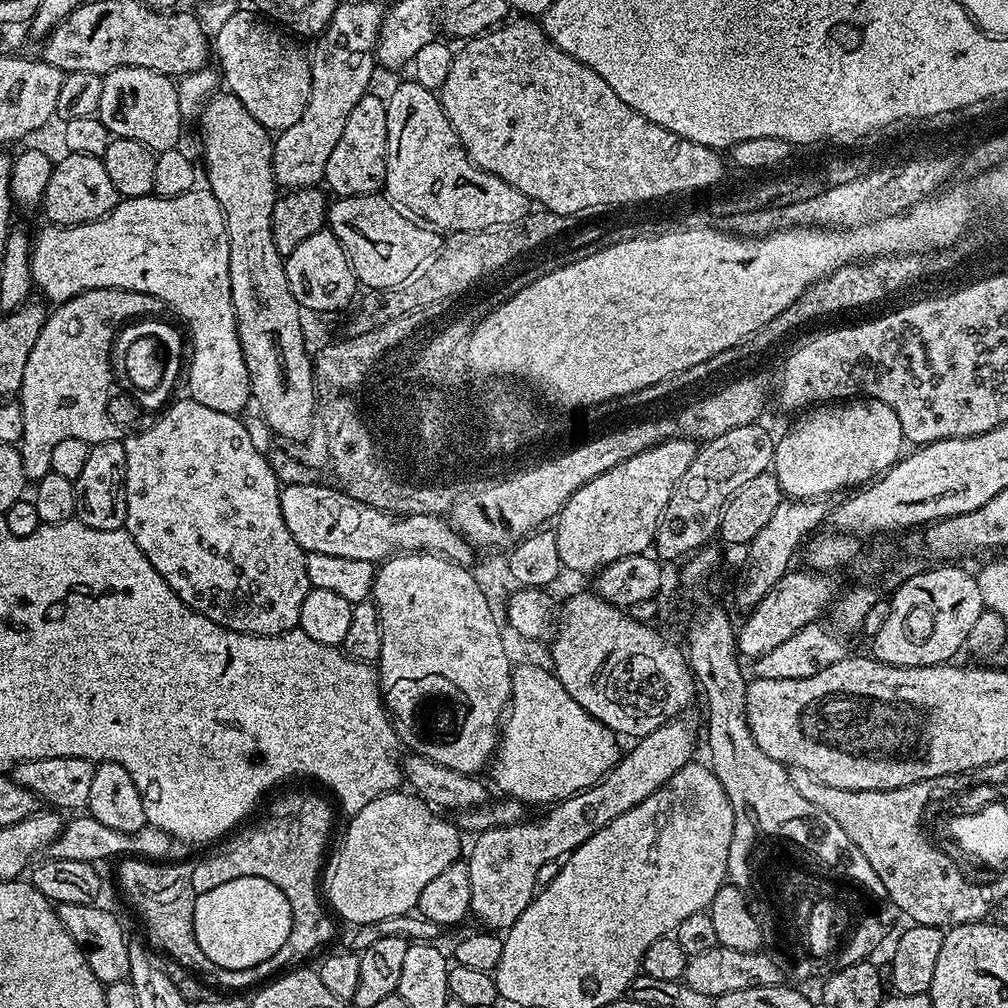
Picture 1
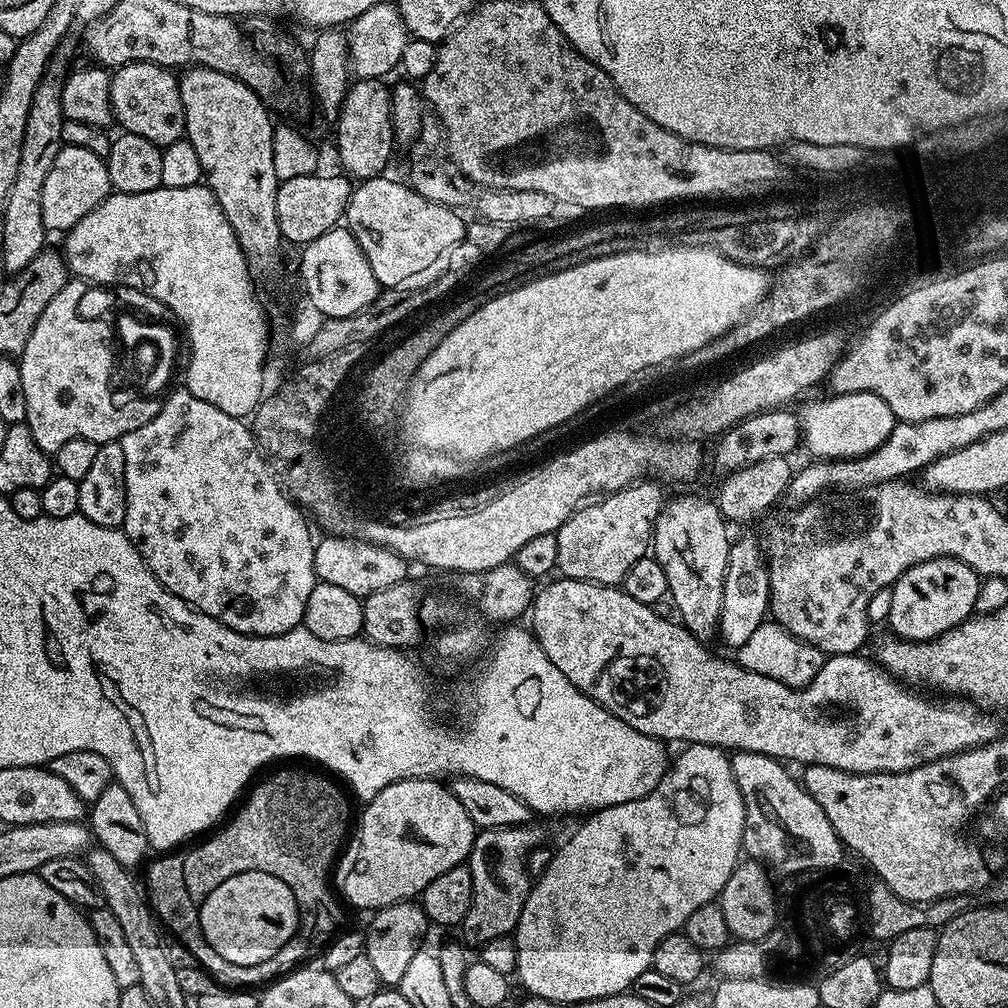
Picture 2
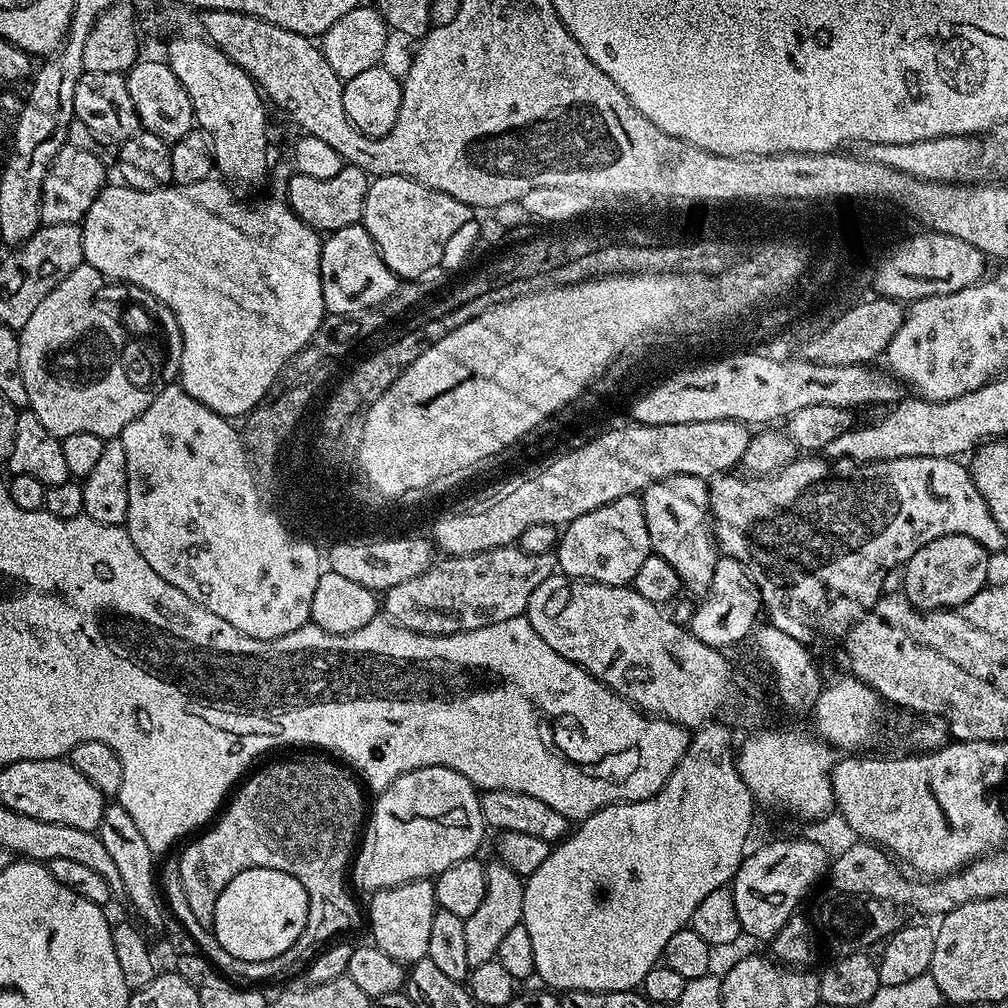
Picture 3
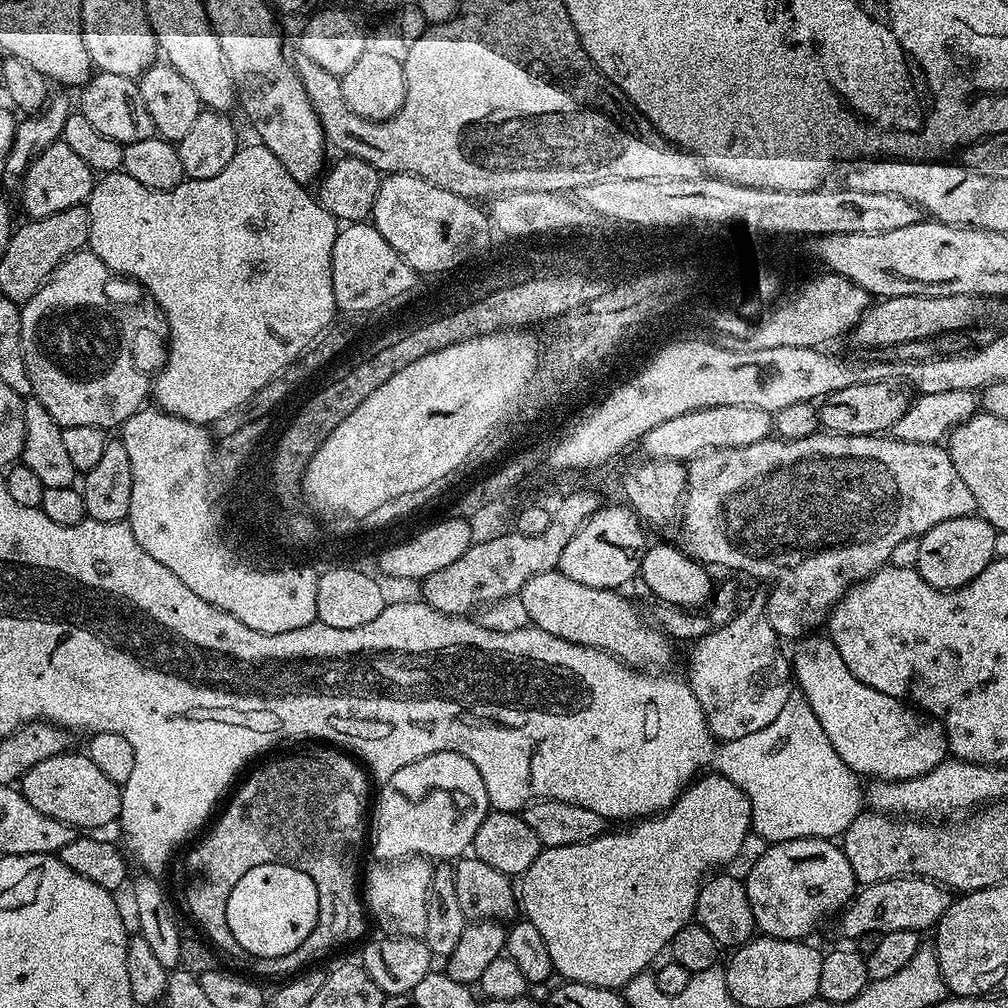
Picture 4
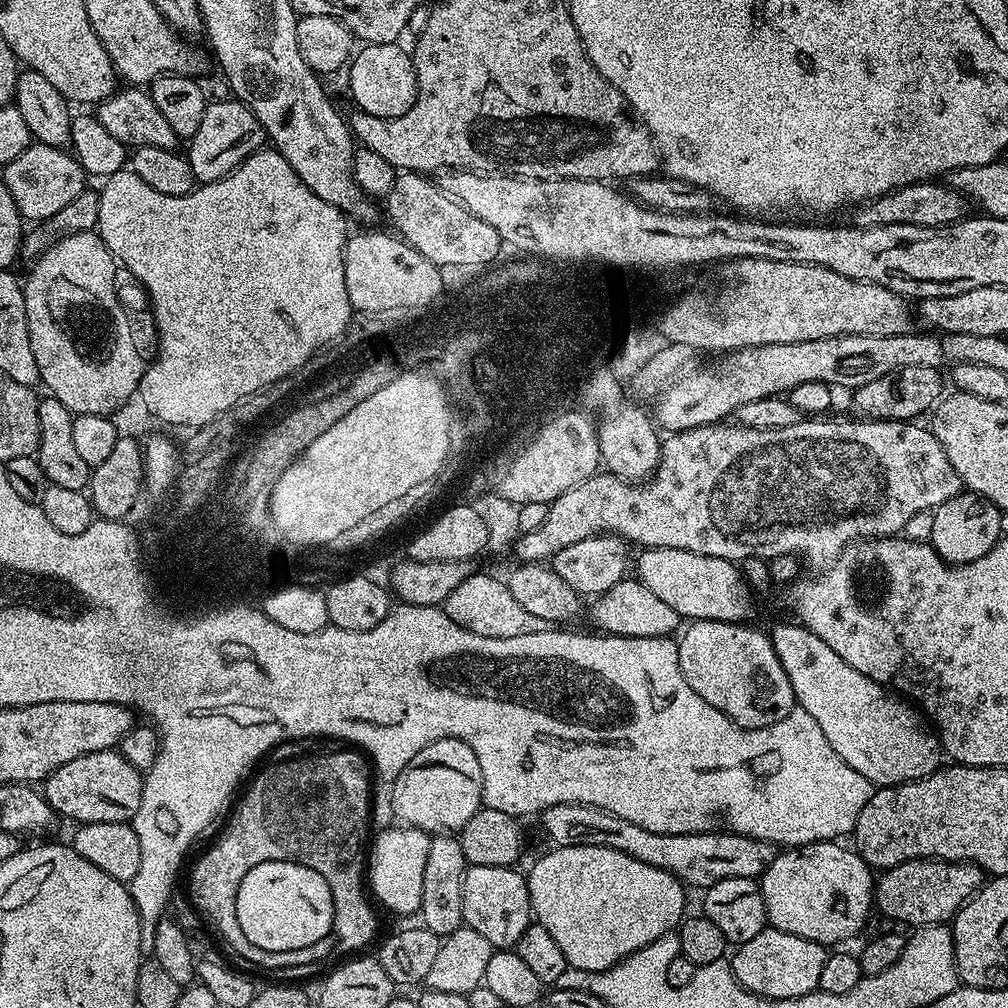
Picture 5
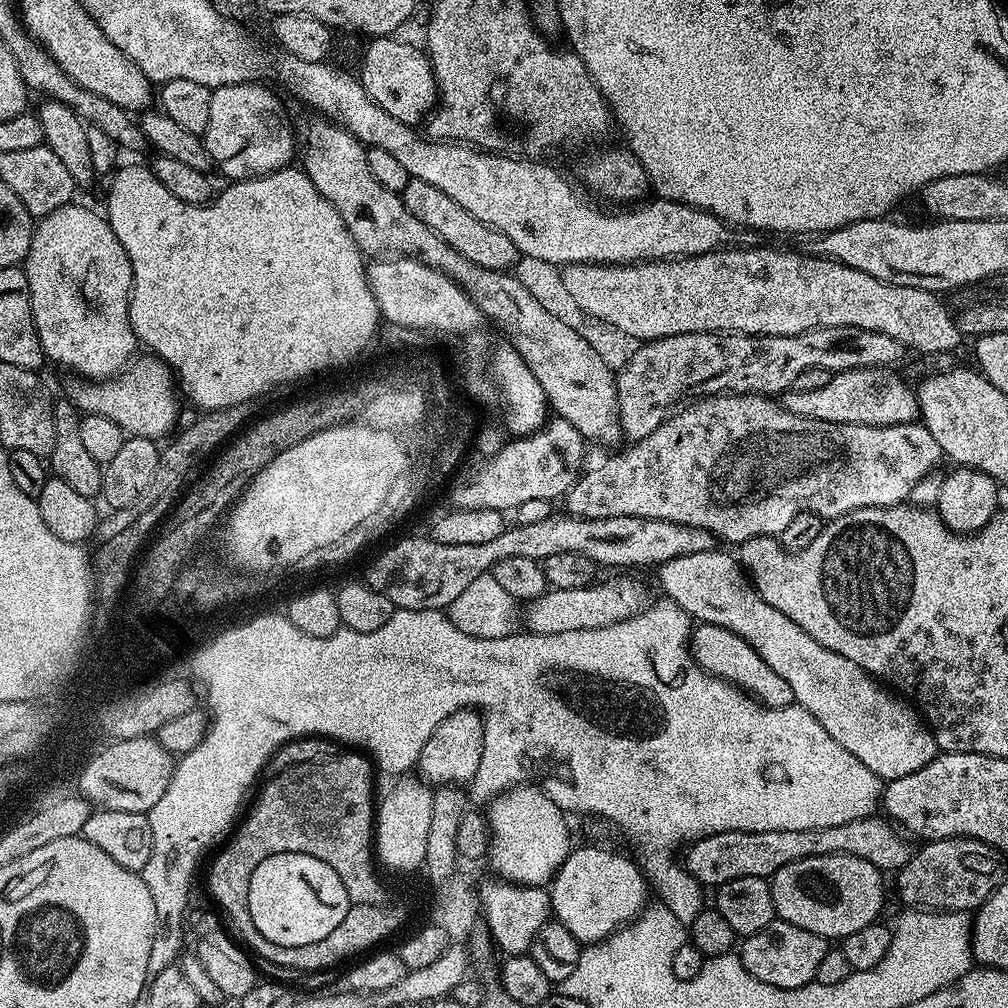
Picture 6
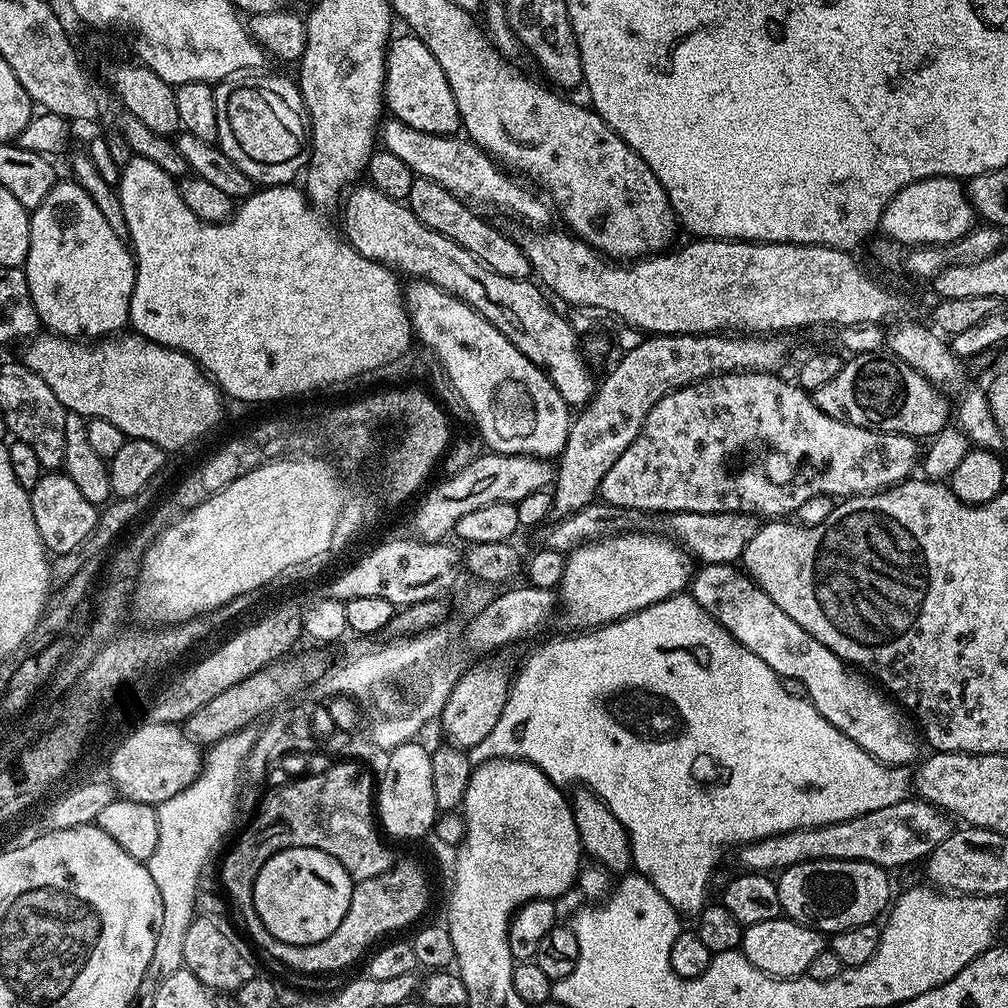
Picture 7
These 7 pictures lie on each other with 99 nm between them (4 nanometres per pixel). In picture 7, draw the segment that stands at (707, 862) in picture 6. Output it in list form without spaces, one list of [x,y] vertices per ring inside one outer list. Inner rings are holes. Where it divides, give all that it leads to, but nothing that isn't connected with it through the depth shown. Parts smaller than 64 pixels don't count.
[[[905,798],[894,806],[882,806],[882,810],[874,810],[858,818],[839,820],[836,824],[823,824],[820,828],[800,828],[796,832],[783,832],[777,836],[755,840],[753,844],[743,845],[739,849],[741,864],[739,867],[749,872],[772,874],[807,860],[869,860],[885,870],[904,868],[915,860],[923,861],[954,831],[953,825],[948,823],[950,823],[949,817],[935,804],[927,804],[919,798]]]

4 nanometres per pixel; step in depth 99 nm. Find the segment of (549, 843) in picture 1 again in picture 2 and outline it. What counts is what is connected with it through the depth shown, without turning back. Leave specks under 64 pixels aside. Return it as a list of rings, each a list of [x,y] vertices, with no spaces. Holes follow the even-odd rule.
[[[539,822],[523,824],[522,826],[506,826],[505,828],[486,828],[477,831],[476,841],[472,843],[472,849],[466,861],[472,879],[472,901],[462,925],[462,931],[464,931],[462,940],[465,945],[483,946],[494,938],[515,933],[516,923],[522,914],[522,906],[526,902],[530,887],[526,863],[528,854],[544,843],[544,828]]]

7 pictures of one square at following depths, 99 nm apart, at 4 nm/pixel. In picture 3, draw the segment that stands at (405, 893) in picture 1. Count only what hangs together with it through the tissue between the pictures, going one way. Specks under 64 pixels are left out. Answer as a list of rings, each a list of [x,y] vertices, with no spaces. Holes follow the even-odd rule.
[[[446,766],[400,773],[386,791],[375,797],[376,805],[371,805],[366,842],[359,845],[350,869],[351,883],[361,884],[365,893],[371,894],[411,880],[438,877],[454,862],[473,859],[486,833],[480,797],[475,784]]]

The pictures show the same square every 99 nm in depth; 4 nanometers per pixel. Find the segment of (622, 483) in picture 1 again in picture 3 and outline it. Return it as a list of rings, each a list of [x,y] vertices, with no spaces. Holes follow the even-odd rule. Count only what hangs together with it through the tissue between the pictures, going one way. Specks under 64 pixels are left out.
[[[639,495],[623,496],[598,510],[590,510],[578,518],[574,518],[563,529],[554,555],[559,571],[573,580],[591,580],[593,584],[609,584],[610,586],[628,586],[638,574],[642,562],[653,555],[650,542],[650,530],[646,530],[644,502]]]

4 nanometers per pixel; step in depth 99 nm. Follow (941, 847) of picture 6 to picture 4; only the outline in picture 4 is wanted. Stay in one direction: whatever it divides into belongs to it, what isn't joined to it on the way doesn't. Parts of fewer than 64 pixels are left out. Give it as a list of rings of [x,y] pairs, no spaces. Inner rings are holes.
[[[895,876],[889,880],[879,880],[863,885],[839,913],[840,932],[848,942],[856,942],[852,940],[868,936],[871,932],[883,934],[894,930],[914,930],[923,933],[924,928],[935,929],[936,923],[942,914],[946,914],[952,902],[949,889],[934,880],[925,880],[922,876]]]

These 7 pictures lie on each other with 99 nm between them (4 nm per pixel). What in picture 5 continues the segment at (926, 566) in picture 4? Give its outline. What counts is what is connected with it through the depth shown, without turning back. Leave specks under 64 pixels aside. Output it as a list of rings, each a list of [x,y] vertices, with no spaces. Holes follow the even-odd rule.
[[[961,490],[958,495],[942,502],[933,511],[933,522],[930,525],[931,546],[948,564],[969,564],[985,556],[1000,541],[1000,519],[1000,509],[995,508],[986,498]]]

